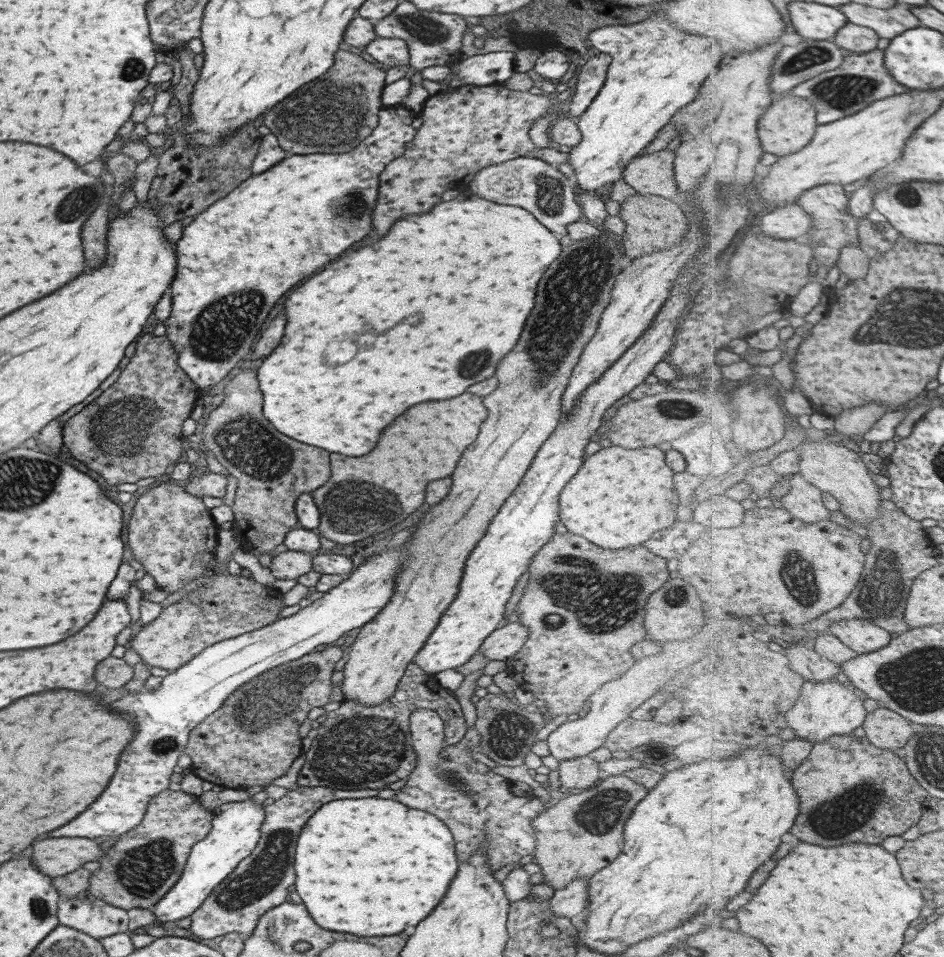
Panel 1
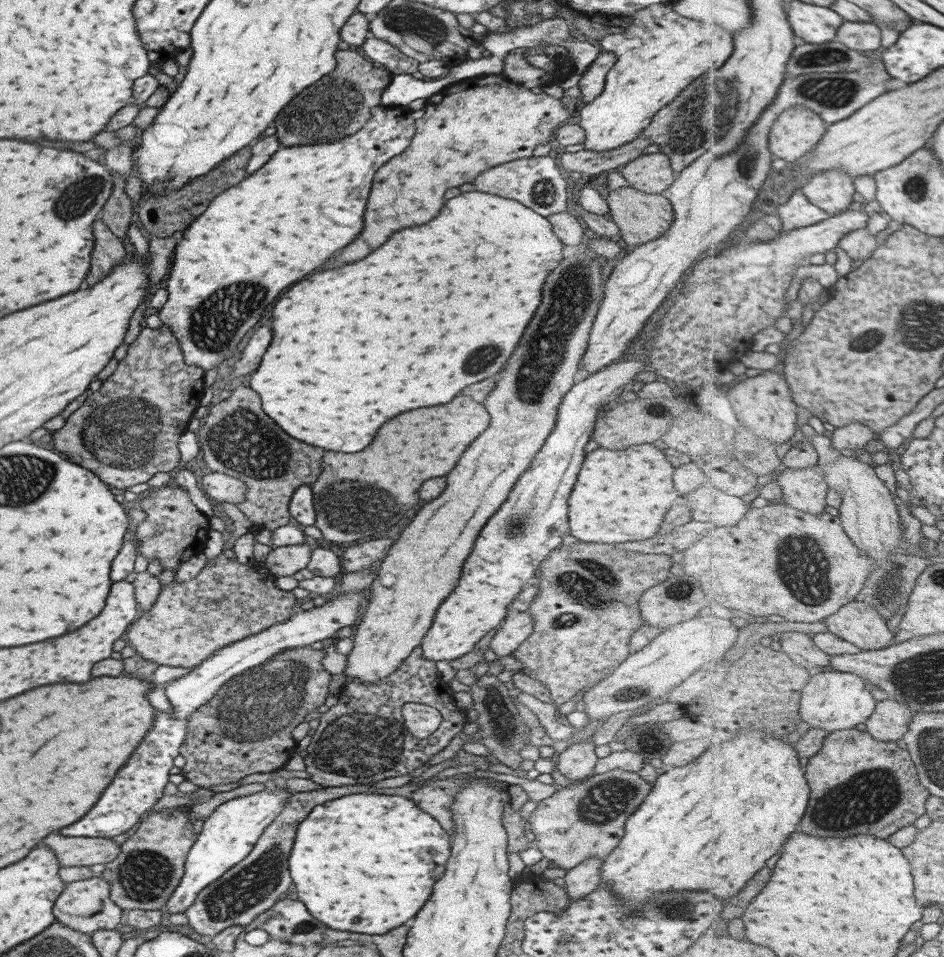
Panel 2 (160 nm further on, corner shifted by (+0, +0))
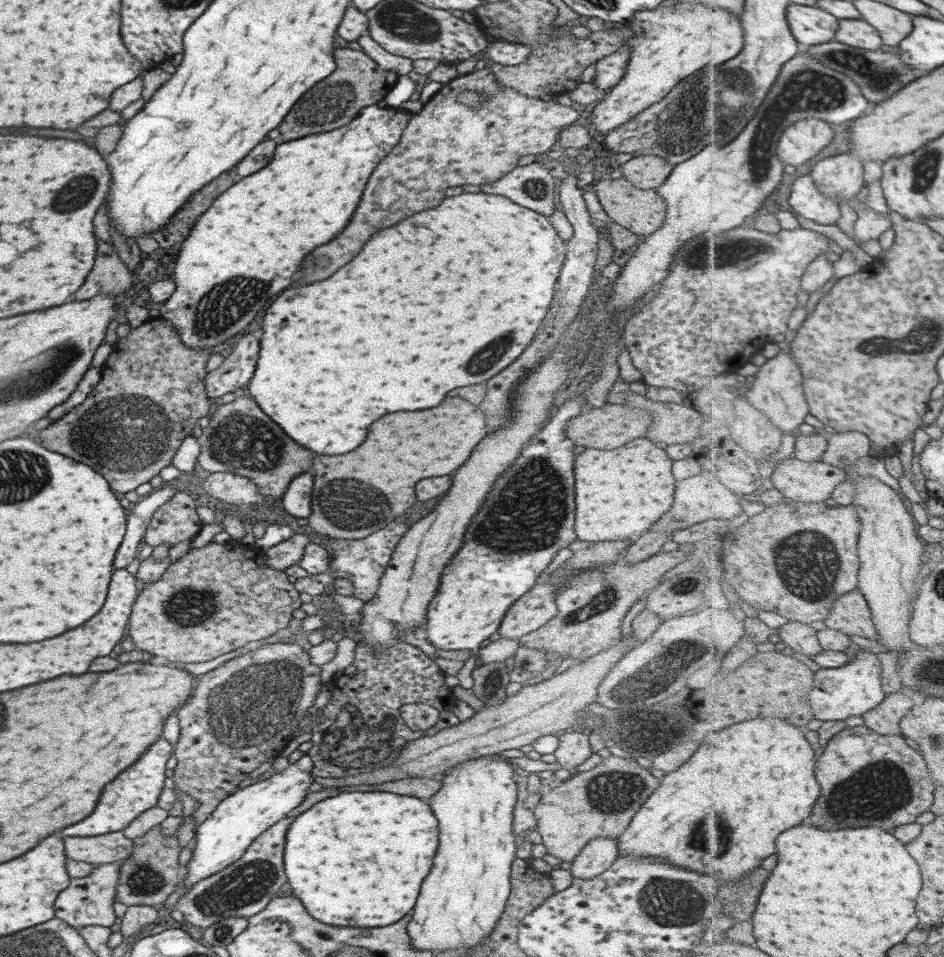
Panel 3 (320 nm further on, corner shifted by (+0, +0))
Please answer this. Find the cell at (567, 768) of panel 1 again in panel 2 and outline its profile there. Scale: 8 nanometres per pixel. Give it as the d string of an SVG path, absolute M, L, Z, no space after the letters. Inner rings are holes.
M589 741L573 743L557 755L556 769L569 781L575 782L591 776L598 759Z

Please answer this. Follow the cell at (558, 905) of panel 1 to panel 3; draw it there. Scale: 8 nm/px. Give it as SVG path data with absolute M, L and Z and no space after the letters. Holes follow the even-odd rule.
M592 838L577 853L577 856L571 861L571 867L568 870L575 879L589 880L609 868L617 857L616 838Z

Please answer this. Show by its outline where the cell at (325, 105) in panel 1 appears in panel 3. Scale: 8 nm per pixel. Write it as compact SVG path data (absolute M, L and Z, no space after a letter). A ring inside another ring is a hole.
M341 47L334 49L332 56L335 63L333 72L307 89L279 124L281 140L319 134L319 132L337 128L341 124L347 124L355 118L360 108L371 106L381 100L397 79L395 73L381 68L363 52Z

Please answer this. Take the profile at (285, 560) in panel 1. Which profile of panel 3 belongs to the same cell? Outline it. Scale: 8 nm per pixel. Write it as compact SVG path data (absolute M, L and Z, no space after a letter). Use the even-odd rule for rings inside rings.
M295 534L280 544L264 549L264 562L268 567L275 570L284 570L292 564L298 564L303 547L309 544L307 537L303 534Z

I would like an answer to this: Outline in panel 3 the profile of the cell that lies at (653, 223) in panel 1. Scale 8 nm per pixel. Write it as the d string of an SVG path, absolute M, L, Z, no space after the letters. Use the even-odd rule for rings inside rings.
M605 177L598 181L593 181L589 189L593 191L605 214L613 223L623 226L636 234L636 236L647 236L655 229L658 229L666 216L664 200L653 189L635 188L627 179L611 179Z

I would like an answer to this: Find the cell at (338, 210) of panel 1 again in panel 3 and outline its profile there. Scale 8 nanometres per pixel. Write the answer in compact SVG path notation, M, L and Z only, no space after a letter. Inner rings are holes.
M377 104L371 106L364 106L358 110L355 118L349 121L349 124L341 126L341 128L335 128L335 130L329 130L329 132L321 132L321 134L315 134L315 136L303 136L299 140L289 140L289 142L283 142L283 144L277 144L275 146L275 154L271 156L271 162L261 168L259 172L235 182L233 186L229 186L225 192L221 192L215 202L207 208L207 212L203 212L197 219L197 222L193 225L193 230L189 231L189 234L182 240L180 244L180 250L178 257L176 258L174 269L172 272L173 278L171 279L175 283L174 291L168 296L167 300L163 301L163 305L158 310L161 318L168 320L176 330L179 338L184 345L189 348L196 349L209 349L217 344L221 344L227 338L231 338L234 334L241 331L243 326L247 326L253 316L257 314L257 310L271 300L271 296L275 296L277 292L281 292L283 288L289 286L293 274L299 270L299 260L303 260L303 256L307 252L311 252L313 248L329 242L345 224L347 220L351 218L351 212L355 210L357 206L357 200L361 196L361 190L365 186L365 180L369 176L369 172L375 168L375 165L384 157L389 154L389 151L399 142L401 133L407 124L407 121L411 118L411 113L405 110L401 110L398 107L383 107L381 108Z

